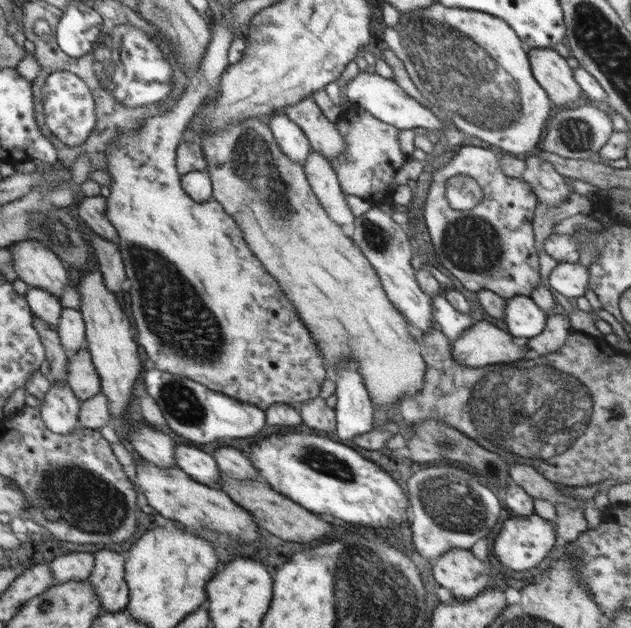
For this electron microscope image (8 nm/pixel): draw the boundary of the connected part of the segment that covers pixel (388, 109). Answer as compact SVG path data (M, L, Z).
M359 72L347 85L345 85L345 94L347 100L363 110L367 110L369 114L375 115L375 118L386 122L387 124L398 128L399 130L409 130L414 128L422 130L429 128L433 130L437 137L446 129L443 116L433 114L429 108L425 108L421 102L417 102L415 98L409 96L394 80L384 78L376 72Z

